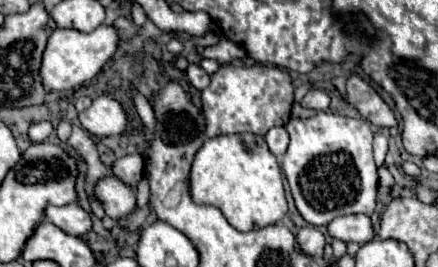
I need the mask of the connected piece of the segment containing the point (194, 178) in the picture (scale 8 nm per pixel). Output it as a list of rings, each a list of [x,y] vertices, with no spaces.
[[[220,134],[208,138],[192,162],[190,196],[196,204],[216,206],[240,232],[276,224],[288,212],[278,160],[266,146],[264,138],[256,134]]]

